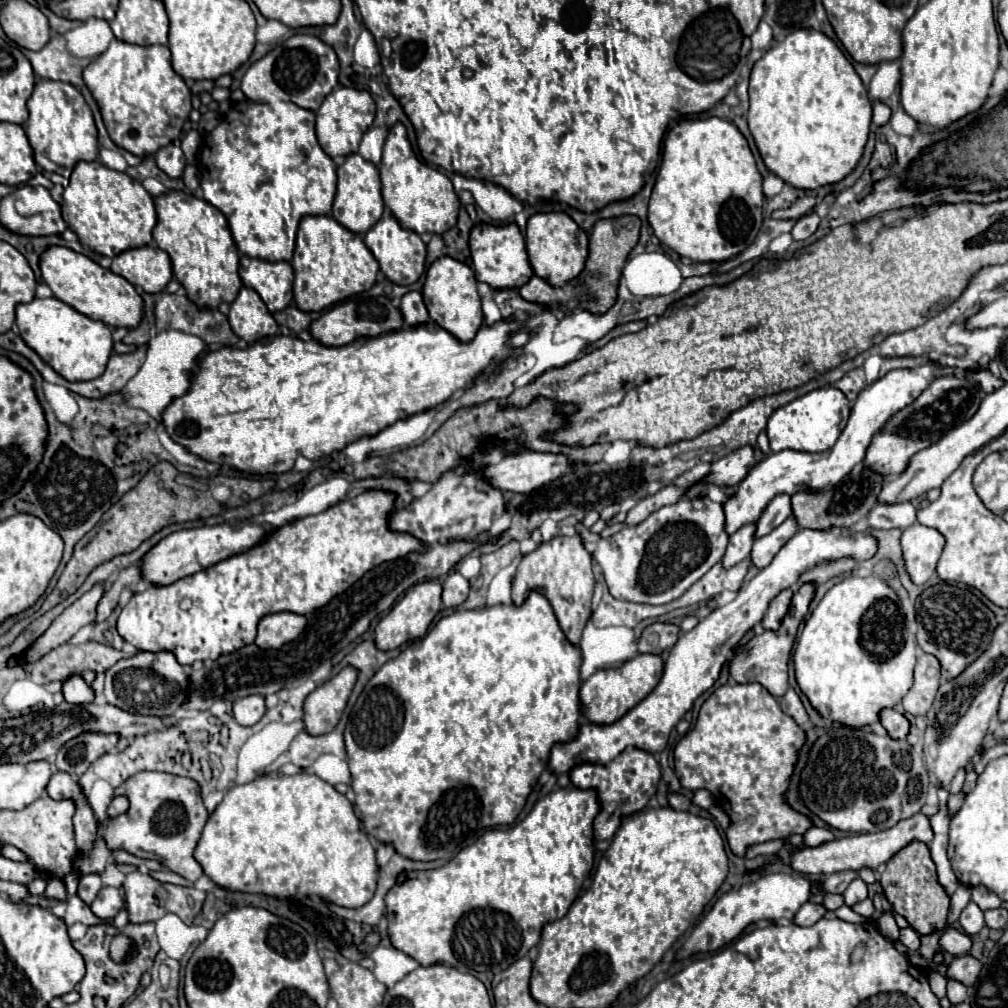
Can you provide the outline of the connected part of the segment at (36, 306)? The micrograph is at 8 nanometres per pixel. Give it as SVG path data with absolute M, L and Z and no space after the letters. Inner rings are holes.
M34 298L28 304L18 304L16 326L26 346L30 346L46 364L70 382L94 380L106 370L106 362L112 354L110 328L80 314L58 298Z

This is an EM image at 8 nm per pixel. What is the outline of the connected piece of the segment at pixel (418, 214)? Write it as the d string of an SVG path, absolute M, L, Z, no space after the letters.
M394 124L394 128L388 130L382 162L378 170L380 170L380 180L382 180L384 204L392 210L392 214L398 218L398 222L404 228L414 230L418 234L424 234L424 232L444 234L456 224L460 200L454 192L452 180L444 172L432 166L426 166L424 162L416 158L408 142L406 128L402 124Z

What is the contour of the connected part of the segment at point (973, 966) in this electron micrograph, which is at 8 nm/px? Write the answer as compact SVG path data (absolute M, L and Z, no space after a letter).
M966 954L960 958L954 958L948 968L946 968L946 978L950 980L958 980L964 986L972 986L980 974L980 960L976 960L974 956Z

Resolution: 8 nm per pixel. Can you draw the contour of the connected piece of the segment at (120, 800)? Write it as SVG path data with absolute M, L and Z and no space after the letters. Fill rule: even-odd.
M116 796L116 798L112 798L112 802L108 804L106 814L108 814L108 818L114 818L114 816L120 816L122 812L128 812L128 808L130 808L130 804L128 804L126 796Z

